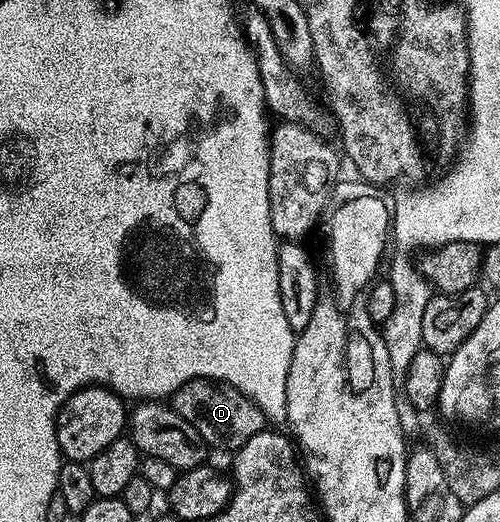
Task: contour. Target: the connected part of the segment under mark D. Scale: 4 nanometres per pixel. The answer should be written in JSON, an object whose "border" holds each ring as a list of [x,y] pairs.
{"border":[[[192,379],[171,395],[173,412],[187,421],[210,448],[222,447],[232,452],[241,447],[255,433],[266,430],[267,417],[239,389],[215,379]]]}

